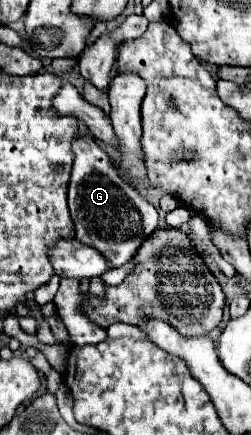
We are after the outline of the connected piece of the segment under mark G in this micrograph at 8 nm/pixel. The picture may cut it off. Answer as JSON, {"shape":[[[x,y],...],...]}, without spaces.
{"shape":[[[86,133],[84,137],[76,137],[72,143],[72,151],[74,151],[74,163],[72,163],[72,175],[68,185],[68,207],[74,221],[76,239],[100,251],[100,255],[110,261],[110,267],[118,269],[134,257],[138,245],[142,245],[142,241],[150,237],[150,233],[158,227],[158,211],[152,203],[142,199],[140,193],[130,183],[122,179],[116,163],[98,147],[98,143],[90,133]]]}

